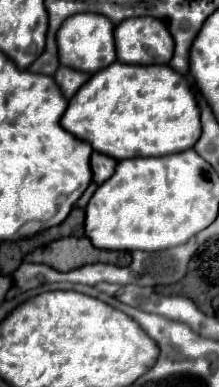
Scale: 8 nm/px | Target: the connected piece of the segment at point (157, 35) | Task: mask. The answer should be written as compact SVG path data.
M132 17L116 25L116 53L122 63L168 63L172 59L172 33L160 19Z

